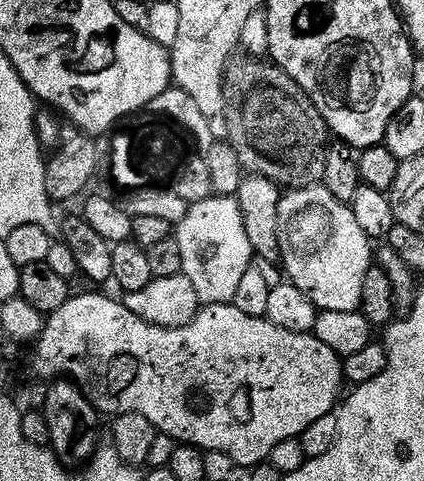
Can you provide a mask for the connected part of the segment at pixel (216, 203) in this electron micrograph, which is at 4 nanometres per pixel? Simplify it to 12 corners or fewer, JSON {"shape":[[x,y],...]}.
{"shape":[[238,200],[188,204],[173,236],[204,306],[232,304],[255,257]]}

